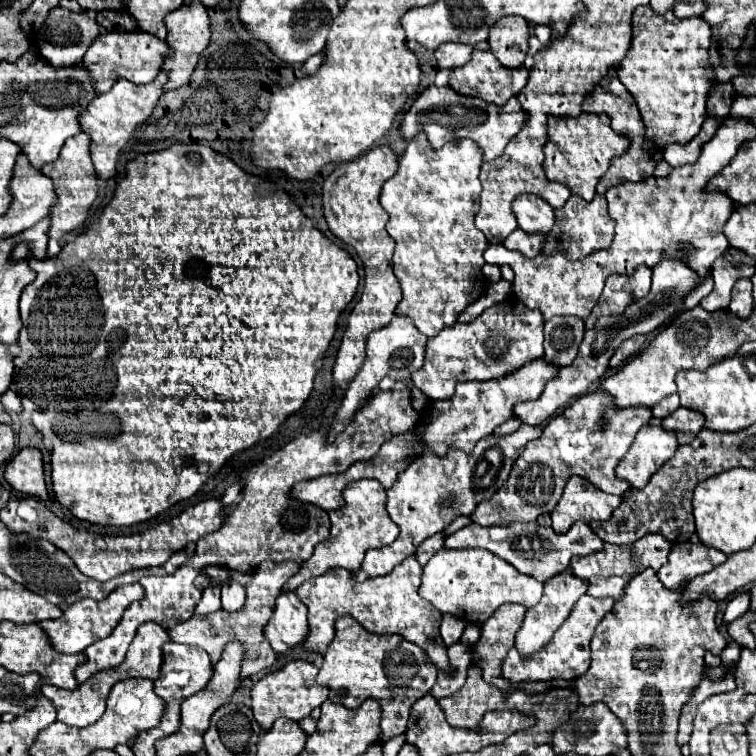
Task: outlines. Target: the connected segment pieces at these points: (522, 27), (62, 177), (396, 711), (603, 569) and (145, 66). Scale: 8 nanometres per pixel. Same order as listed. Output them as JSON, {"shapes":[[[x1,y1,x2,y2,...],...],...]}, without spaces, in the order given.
{"shapes":[[[505,16,489,30,489,46,495,58,507,68,519,68,529,50,531,28,521,16]],[[81,132,81,134,69,138,65,142,57,162,51,162,49,166,43,166,43,172,45,172,45,176,49,176,53,180,55,190,57,190,57,198,59,198,57,204,53,206,51,214,49,214,51,216,49,238,59,240,67,232,81,228,85,224,87,216,89,216,89,210,91,210,93,202,97,200,97,192,99,192,97,172,95,172,95,166,93,166,93,160,91,160,89,146,91,146,91,138,85,132]],[[345,614,335,622,335,638,329,644,317,682,329,686,329,700,357,708,365,698,375,698,381,704,381,742,407,730,411,706,423,698,437,680,437,668,429,656,413,642,397,634,369,634,359,622]],[[645,534,643,538,639,538,637,542,633,542,633,546,613,546,613,544,603,544,603,550,593,552,585,558,573,558,571,562,571,572,589,582,589,594,595,598,621,598,623,590,627,588,629,580,639,574,641,570,645,570,647,566,653,570,659,570,665,562,667,562,667,554,671,550,671,542,665,540,661,534]],[[135,30,135,32,105,32,93,42,93,46,87,50,81,66,89,66,89,72,93,74,93,84,97,94,111,90,113,82,119,78,127,78,135,84,145,84,151,82,165,58,171,54,171,46,167,40,159,40,153,34]]]}

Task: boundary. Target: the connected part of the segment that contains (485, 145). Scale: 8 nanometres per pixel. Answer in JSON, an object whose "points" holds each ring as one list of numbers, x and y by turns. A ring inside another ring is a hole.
{"points":[[429,86,427,90,423,90,423,94,413,102,409,114,409,124,417,124,417,130,425,130,427,138,431,142,433,148,443,146,445,142,455,142,461,138,469,138,473,140,485,154,485,162,499,158,505,150,505,146,509,144,509,140,525,126,529,114,521,108,517,98,511,98,505,106,497,106,497,104,489,104,481,98,471,98,465,94,455,92,451,86],[447,134,453,134,453,138,449,138]]}

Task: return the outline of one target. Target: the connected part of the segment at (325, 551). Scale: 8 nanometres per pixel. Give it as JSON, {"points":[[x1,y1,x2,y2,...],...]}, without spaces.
{"points":[[359,480,359,482,349,484,343,490,343,498,345,498,345,506,341,510,329,512,329,518,331,518,329,538,323,540,321,544,317,544,317,550,313,552,313,556,301,564,299,572,293,578,289,578,285,590,293,592,301,582,321,576,335,566,357,572,361,568,361,562,363,562,367,550,389,546,397,538,399,526,389,518,389,514,385,510,387,496,385,496,383,486,377,480]]}

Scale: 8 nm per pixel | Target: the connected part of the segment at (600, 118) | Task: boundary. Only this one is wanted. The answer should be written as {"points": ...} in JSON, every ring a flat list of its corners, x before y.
{"points":[[581,112,579,116,549,116,547,120,547,142,543,146,545,162,543,170,551,182,559,182,571,190,571,194,593,200,595,186,607,172,609,162,615,156,627,154,631,140,617,134,611,128,611,120,605,114]]}

